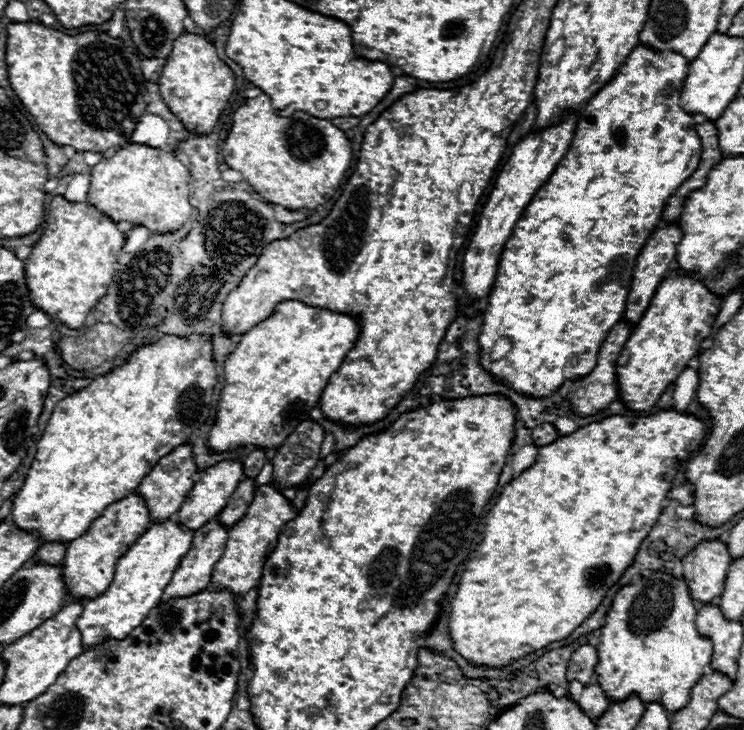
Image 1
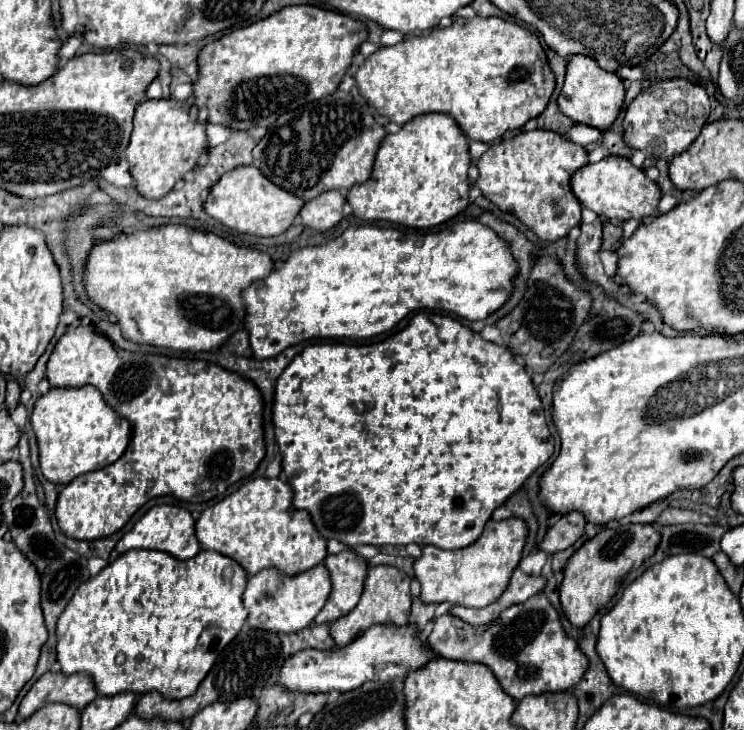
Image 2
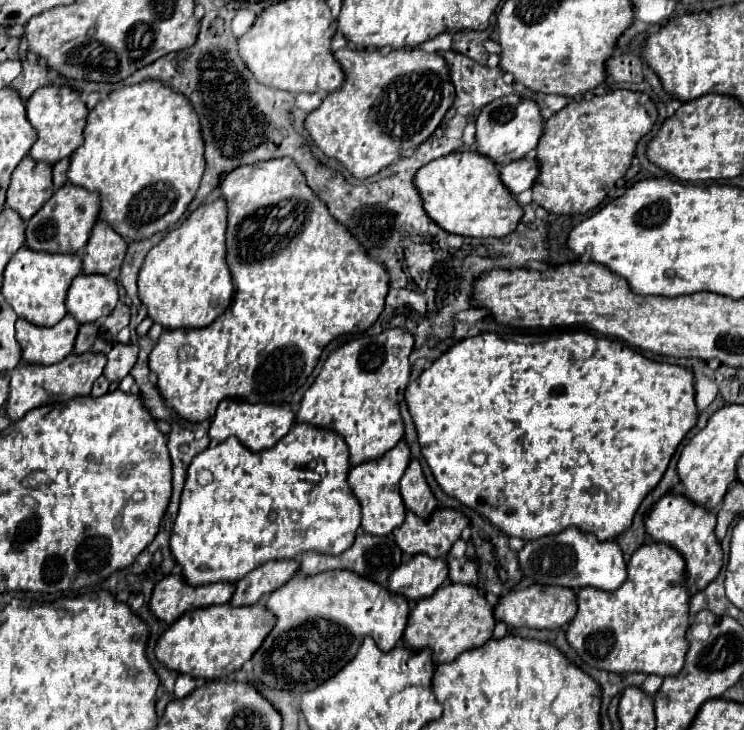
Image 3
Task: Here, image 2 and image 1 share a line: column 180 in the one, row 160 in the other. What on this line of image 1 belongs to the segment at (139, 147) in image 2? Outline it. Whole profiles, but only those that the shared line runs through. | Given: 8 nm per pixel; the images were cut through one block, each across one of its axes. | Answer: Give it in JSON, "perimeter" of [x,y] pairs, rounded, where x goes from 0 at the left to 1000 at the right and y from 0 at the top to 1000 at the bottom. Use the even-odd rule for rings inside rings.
{"perimeter":[[[172,197],[124,230],[118,277],[153,304],[177,304],[196,310],[204,321],[228,321],[258,296],[255,236],[231,208]]]}

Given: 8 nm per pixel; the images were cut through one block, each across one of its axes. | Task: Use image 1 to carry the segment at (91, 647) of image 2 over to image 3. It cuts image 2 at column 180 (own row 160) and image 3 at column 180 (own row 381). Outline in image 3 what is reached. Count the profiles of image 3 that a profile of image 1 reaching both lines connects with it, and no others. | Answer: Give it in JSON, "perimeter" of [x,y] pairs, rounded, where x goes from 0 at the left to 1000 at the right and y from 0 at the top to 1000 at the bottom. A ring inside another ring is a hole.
{"perimeter":[[[395,581],[390,586],[390,592],[371,611],[366,611],[366,614],[360,614],[355,619],[336,619],[317,600],[306,600],[306,603],[269,619],[258,630],[258,636],[253,641],[250,663],[247,663],[247,671],[245,671],[245,679],[242,679],[242,699],[239,699],[239,707],[237,707],[231,732],[228,732],[228,756],[231,756],[234,767],[237,767],[237,773],[245,775],[245,789],[247,789],[250,800],[274,803],[274,800],[288,800],[288,797],[320,797],[333,784],[339,784],[341,778],[347,778],[349,773],[355,773],[360,767],[390,767],[395,762],[401,762],[406,756],[417,756],[417,753],[430,756],[430,759],[446,759],[446,762],[460,759],[468,748],[473,748],[478,726],[484,721],[484,690],[481,690],[481,685],[476,682],[476,677],[470,674],[470,668],[465,663],[468,644],[470,644],[470,633],[468,633],[468,614],[465,614],[462,603],[457,603],[449,592],[419,586],[414,581]],[[269,644],[282,644],[288,658],[282,663],[277,663],[277,666],[266,663],[263,652],[266,652]]]}

